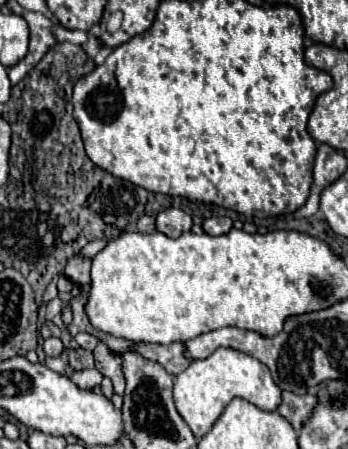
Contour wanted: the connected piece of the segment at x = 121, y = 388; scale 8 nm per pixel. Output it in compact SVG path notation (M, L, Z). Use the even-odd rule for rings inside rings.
M103 342L97 344L93 354L95 354L95 368L101 374L105 374L107 378L111 378L113 386L115 386L115 394L123 396L123 392L125 392L125 378L121 374L121 356L115 354L113 350L109 350Z

